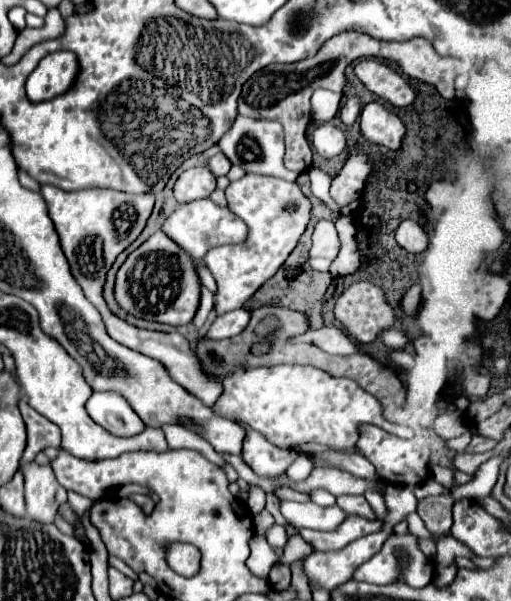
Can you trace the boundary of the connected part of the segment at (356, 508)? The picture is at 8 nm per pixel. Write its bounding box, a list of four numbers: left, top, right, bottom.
[339,495,375,519]

